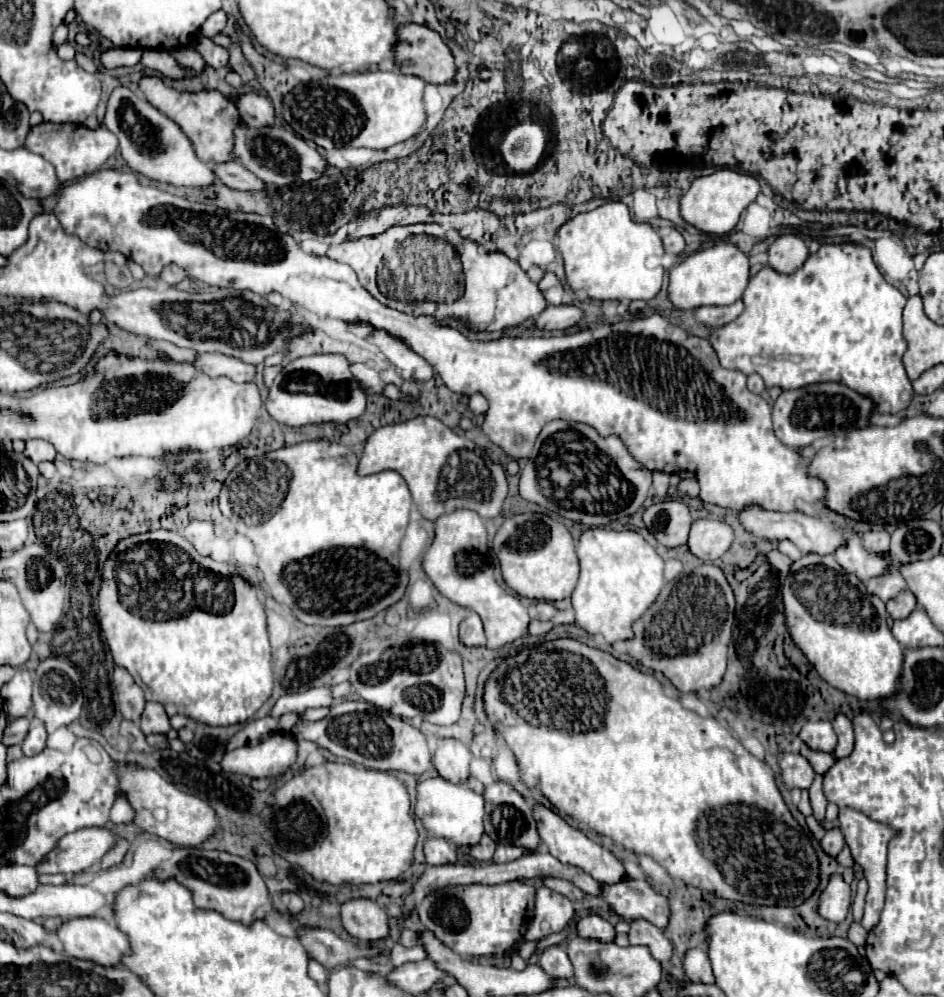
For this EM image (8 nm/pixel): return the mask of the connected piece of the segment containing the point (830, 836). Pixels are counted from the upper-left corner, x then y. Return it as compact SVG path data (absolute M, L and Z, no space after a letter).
M838 827L830 829L830 831L822 837L820 847L822 847L830 857L836 857L836 855L844 849L844 835L842 835L842 831L840 831Z

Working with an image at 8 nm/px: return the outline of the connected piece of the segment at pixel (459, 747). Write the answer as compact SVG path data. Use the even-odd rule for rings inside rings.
M444 739L438 745L434 767L440 773L442 779L450 783L466 783L470 777L470 749L456 741L456 739Z

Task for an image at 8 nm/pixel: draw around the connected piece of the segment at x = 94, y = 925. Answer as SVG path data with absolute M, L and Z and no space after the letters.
M80 917L80 919L70 919L68 923L62 925L62 929L58 931L60 943L64 947L64 951L70 957L76 959L88 959L92 963L100 963L102 967L116 967L122 965L122 957L130 955L130 943L128 943L128 935L124 935L116 923L112 923L110 919L104 917Z

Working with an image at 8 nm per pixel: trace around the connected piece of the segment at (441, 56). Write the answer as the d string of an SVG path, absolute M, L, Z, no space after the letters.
M410 23L410 25L404 25L398 35L400 35L400 41L396 45L396 65L400 67L402 73L416 75L416 77L424 79L426 83L434 83L434 85L454 83L454 77L458 71L456 63L454 63L454 55L436 31L432 31L426 25Z

